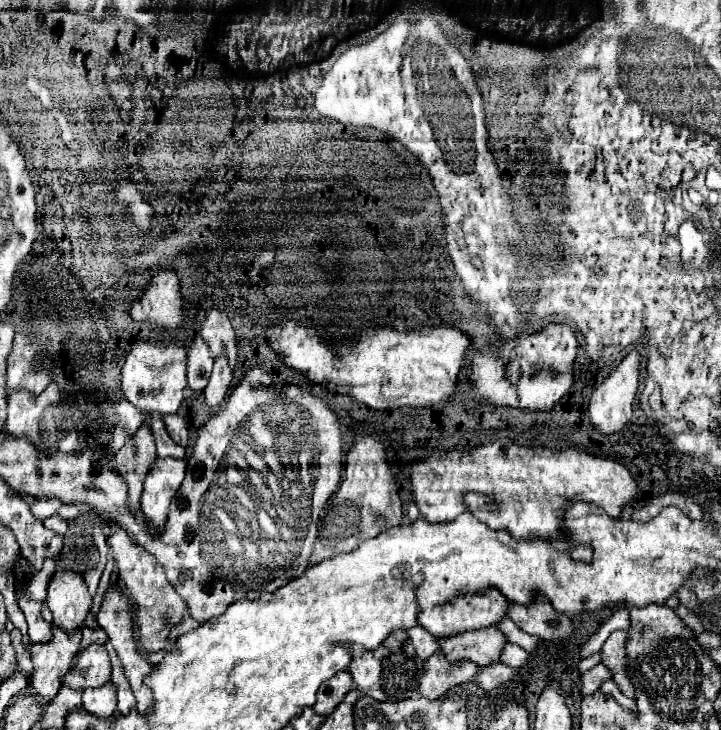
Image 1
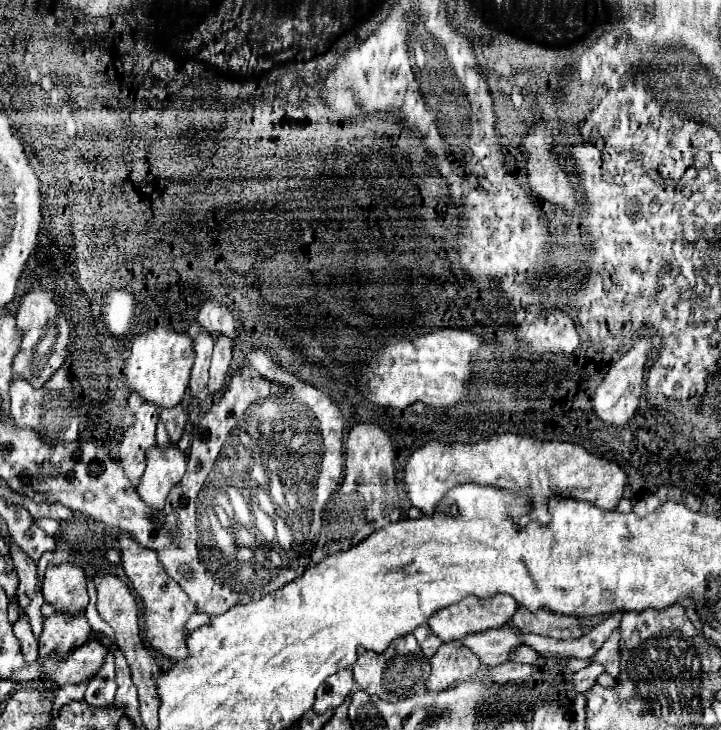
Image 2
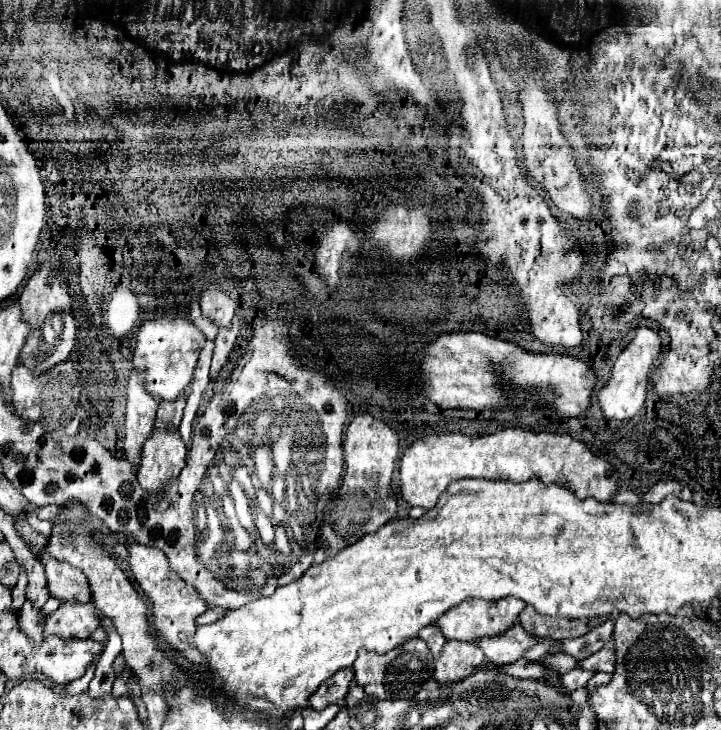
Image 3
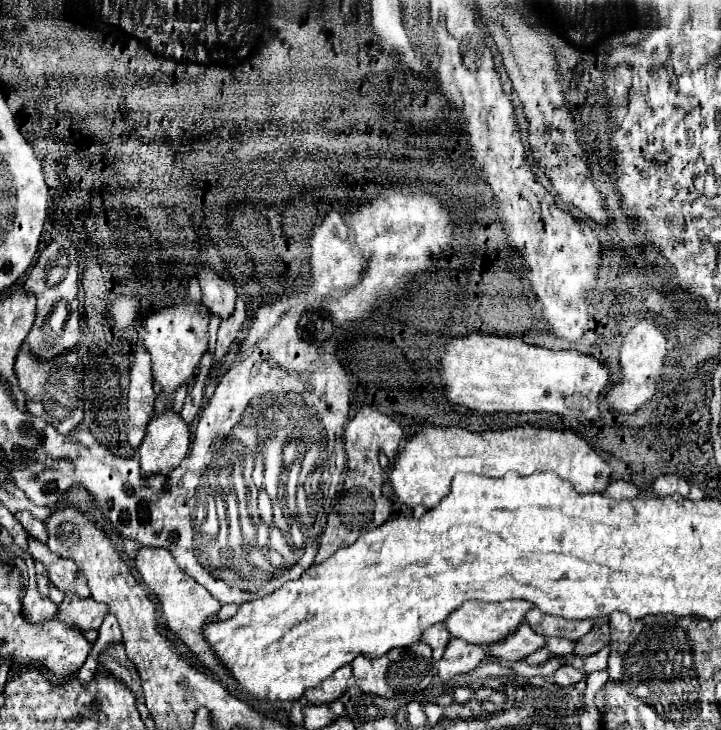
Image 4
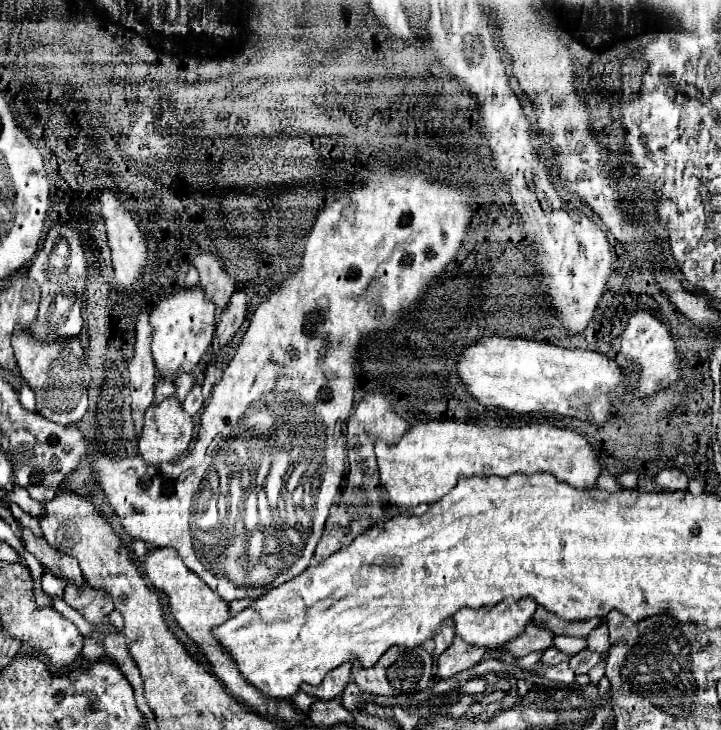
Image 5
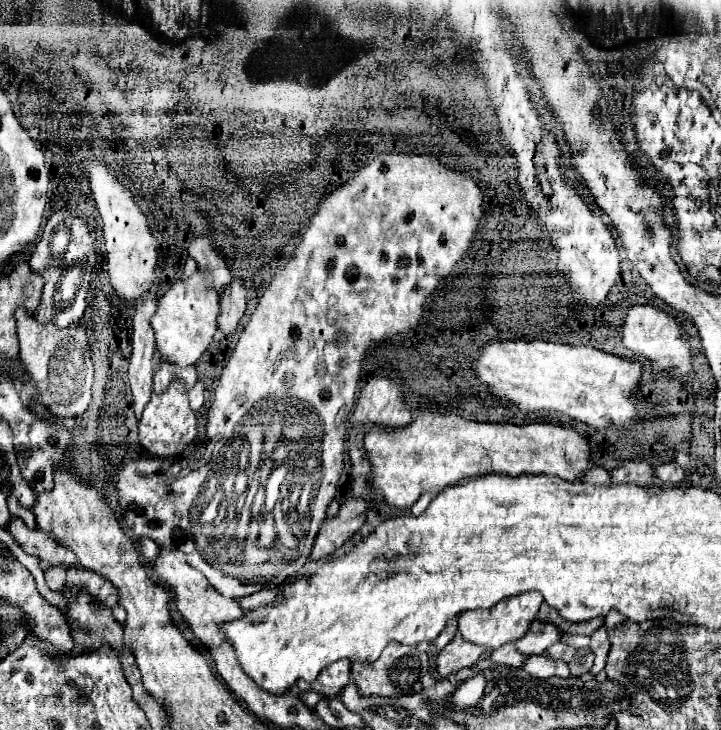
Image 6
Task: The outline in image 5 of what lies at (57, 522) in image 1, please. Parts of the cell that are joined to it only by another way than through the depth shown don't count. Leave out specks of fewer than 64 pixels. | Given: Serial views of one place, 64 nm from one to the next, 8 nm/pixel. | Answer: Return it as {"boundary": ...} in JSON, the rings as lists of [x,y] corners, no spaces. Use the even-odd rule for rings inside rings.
{"boundary":[[[10,506],[10,510],[14,512],[14,518],[24,526],[24,528],[28,528],[28,530],[32,530],[36,536],[42,536],[42,530],[40,530],[40,520],[38,518],[34,518],[34,516],[30,516],[30,514],[26,514],[26,512],[22,512],[20,508],[16,508],[16,506]]]}

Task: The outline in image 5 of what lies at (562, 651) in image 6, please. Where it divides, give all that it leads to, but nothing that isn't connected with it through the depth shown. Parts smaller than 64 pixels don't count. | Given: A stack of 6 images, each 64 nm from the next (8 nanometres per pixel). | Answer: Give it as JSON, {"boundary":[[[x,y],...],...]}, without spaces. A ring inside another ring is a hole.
{"boundary":[[[548,648],[544,652],[544,656],[542,656],[542,662],[546,662],[548,666],[556,666],[556,664],[568,662],[568,660],[570,660],[570,656],[564,654],[564,652],[560,652],[560,650],[556,650],[556,648]]]}

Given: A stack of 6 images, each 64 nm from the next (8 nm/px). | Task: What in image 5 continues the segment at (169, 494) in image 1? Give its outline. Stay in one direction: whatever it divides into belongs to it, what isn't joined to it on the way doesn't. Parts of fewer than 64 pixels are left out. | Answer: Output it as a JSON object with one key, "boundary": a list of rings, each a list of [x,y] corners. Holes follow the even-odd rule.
{"boundary":[[[164,400],[162,404],[152,404],[144,416],[144,428],[138,440],[138,452],[144,458],[144,462],[152,466],[162,462],[174,462],[188,450],[192,432],[194,432],[194,420],[184,412],[178,400]]]}

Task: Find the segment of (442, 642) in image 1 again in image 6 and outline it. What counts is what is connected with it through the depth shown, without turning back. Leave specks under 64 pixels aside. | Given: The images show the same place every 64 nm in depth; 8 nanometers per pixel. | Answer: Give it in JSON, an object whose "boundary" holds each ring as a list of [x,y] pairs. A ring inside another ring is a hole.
{"boundary":[[[534,620],[528,628],[528,632],[524,634],[524,638],[516,640],[516,650],[520,654],[542,654],[548,646],[560,642],[564,634],[552,626],[552,624],[544,624],[540,620]]]}

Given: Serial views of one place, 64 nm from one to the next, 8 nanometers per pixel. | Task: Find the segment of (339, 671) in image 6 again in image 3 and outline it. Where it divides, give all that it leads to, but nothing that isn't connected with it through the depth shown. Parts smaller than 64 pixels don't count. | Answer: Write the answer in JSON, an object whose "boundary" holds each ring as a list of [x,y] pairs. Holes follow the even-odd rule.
{"boundary":[[[344,668],[340,672],[336,672],[334,676],[330,676],[328,680],[324,680],[320,684],[320,688],[312,694],[312,700],[310,700],[310,706],[314,710],[322,710],[326,708],[328,704],[340,704],[348,690],[350,690],[350,684],[354,680],[354,672],[350,668]]]}

